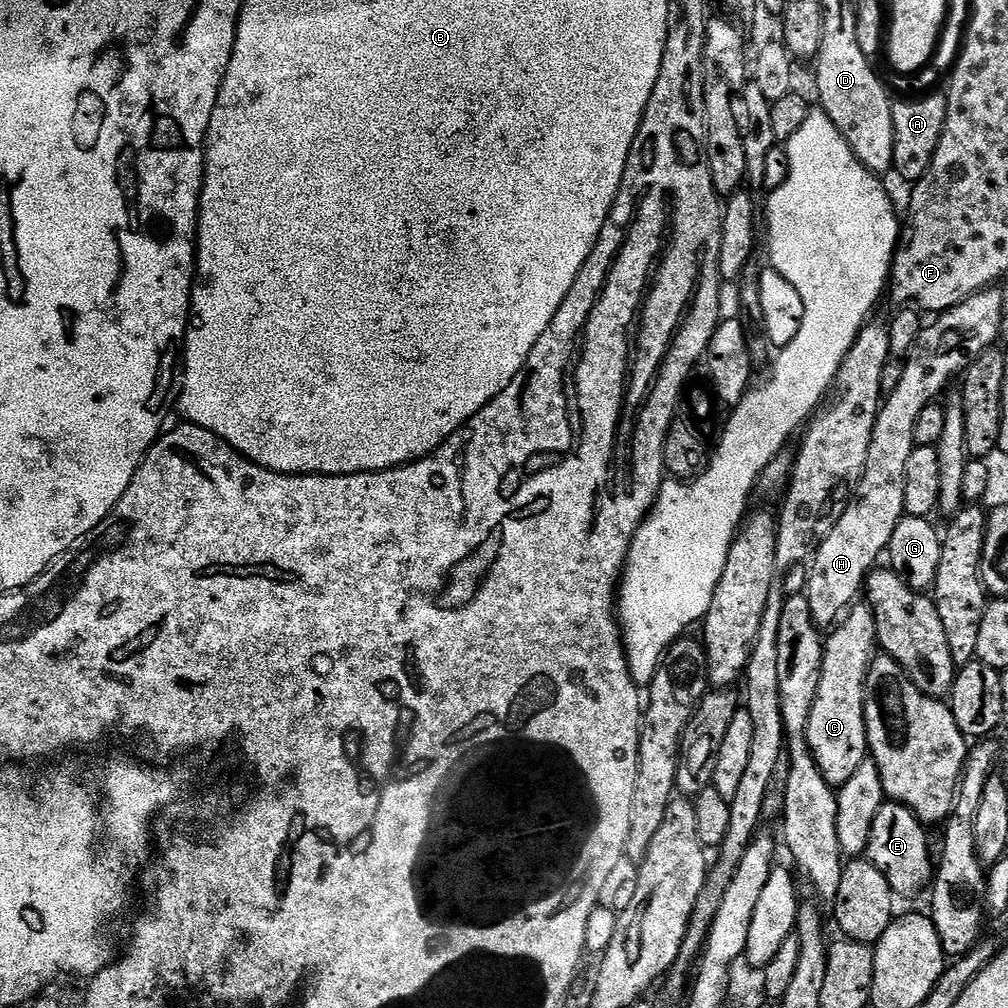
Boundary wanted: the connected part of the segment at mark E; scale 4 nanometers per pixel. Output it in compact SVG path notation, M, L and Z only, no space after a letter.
M885 802L874 816L866 858L882 870L882 878L890 882L897 897L918 895L933 879L934 848L928 845L928 832L926 825L912 811L895 802Z

